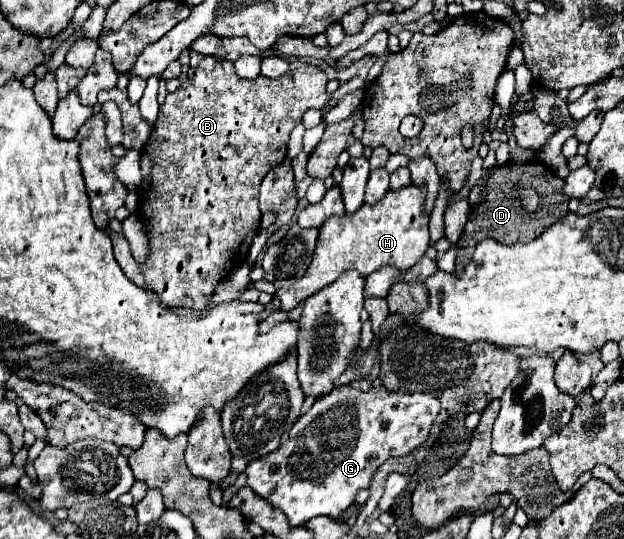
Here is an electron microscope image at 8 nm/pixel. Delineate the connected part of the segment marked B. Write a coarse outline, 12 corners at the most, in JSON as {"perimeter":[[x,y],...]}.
{"perimeter":[[204,57],[142,147],[140,271],[204,309],[332,95]]}

